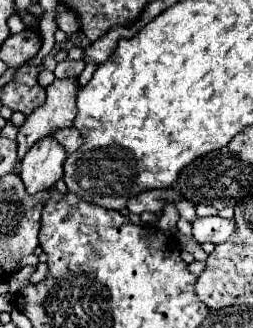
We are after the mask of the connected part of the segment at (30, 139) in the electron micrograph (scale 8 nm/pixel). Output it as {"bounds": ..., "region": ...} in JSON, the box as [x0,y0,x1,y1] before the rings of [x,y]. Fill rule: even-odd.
{"bounds":[17,77,79,155],"region":[[[75,77],[55,79],[47,87],[45,105],[37,107],[17,133],[21,155],[25,155],[39,139],[53,133],[53,129],[73,125],[73,119],[77,115],[77,109],[75,109],[77,91],[79,91],[79,83]]]}

